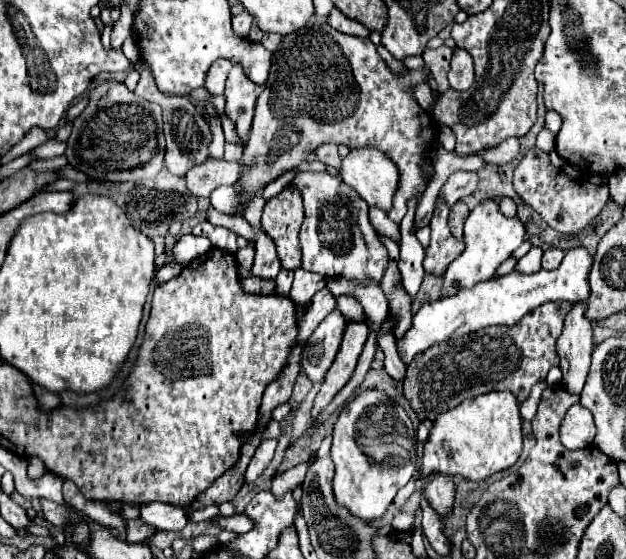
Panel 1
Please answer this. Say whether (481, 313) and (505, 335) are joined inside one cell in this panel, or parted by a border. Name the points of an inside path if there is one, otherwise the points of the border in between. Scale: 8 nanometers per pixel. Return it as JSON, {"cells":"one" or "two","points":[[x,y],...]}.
{"cells":"two","points":[[436,343],[450,338],[457,338],[459,335],[472,333],[488,326],[515,326],[526,314],[535,310],[538,306],[549,302]]}

